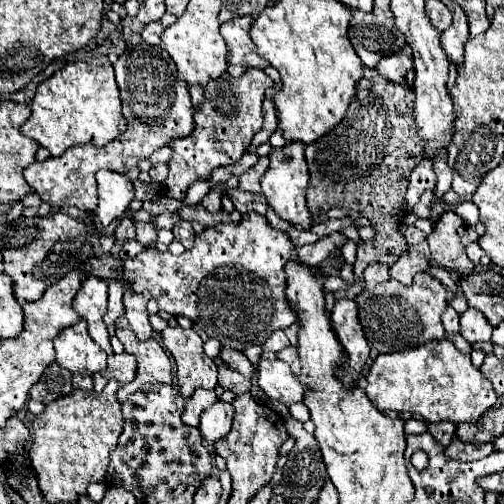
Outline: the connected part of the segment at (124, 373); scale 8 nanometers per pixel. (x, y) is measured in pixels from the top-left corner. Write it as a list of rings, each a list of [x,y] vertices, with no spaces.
[[[121,353],[121,355],[109,355],[107,359],[107,369],[111,371],[111,377],[119,383],[131,383],[135,377],[135,369],[137,369],[137,361],[133,355],[129,353]]]

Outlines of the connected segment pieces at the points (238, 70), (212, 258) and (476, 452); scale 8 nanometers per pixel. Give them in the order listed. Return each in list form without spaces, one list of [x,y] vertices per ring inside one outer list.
[[[251,15],[235,17],[233,21],[227,21],[221,25],[221,35],[229,47],[227,63],[229,63],[229,75],[237,77],[247,69],[265,69],[269,63],[257,53],[257,47],[253,45],[249,37],[251,29]]]
[[[243,213],[239,223],[217,223],[195,235],[195,243],[189,251],[173,257],[169,251],[161,253],[155,249],[145,249],[137,257],[127,259],[125,265],[125,287],[133,293],[149,291],[159,303],[159,309],[171,315],[183,315],[199,325],[209,337],[219,339],[225,347],[247,349],[253,343],[263,345],[269,335],[277,329],[287,329],[297,321],[295,313],[289,309],[285,299],[285,273],[283,265],[293,257],[295,245],[289,235],[273,229],[269,221],[259,213]]]
[[[453,439],[449,443],[449,447],[445,449],[445,455],[455,459],[455,461],[473,461],[473,459],[481,459],[491,455],[493,443],[483,443],[483,445],[471,445],[471,443],[461,443],[459,439]]]

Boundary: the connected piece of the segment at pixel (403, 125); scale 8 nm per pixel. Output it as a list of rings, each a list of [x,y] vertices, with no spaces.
[[[363,67],[363,77],[343,121],[325,137],[307,145],[305,159],[311,175],[307,207],[313,217],[325,215],[333,207],[353,209],[367,217],[377,231],[373,243],[359,245],[357,249],[355,279],[361,279],[363,269],[371,263],[391,267],[407,251],[407,241],[399,227],[407,215],[405,191],[409,173],[421,161],[421,139],[417,121],[413,121],[413,91],[381,79],[375,69]]]

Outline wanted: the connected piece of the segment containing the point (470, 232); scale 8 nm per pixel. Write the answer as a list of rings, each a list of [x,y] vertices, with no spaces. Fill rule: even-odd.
[[[475,223],[475,225],[471,225],[471,227],[467,229],[467,233],[465,233],[465,237],[463,237],[463,243],[469,245],[469,243],[477,241],[483,233],[485,233],[485,225],[483,225],[483,223]]]

